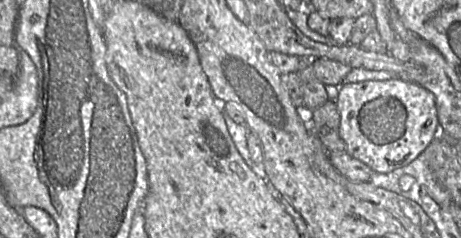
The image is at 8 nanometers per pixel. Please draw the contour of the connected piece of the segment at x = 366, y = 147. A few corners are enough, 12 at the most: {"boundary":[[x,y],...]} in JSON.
{"boundary":[[399,78],[344,83],[345,151],[376,173],[440,133],[435,97]]}

